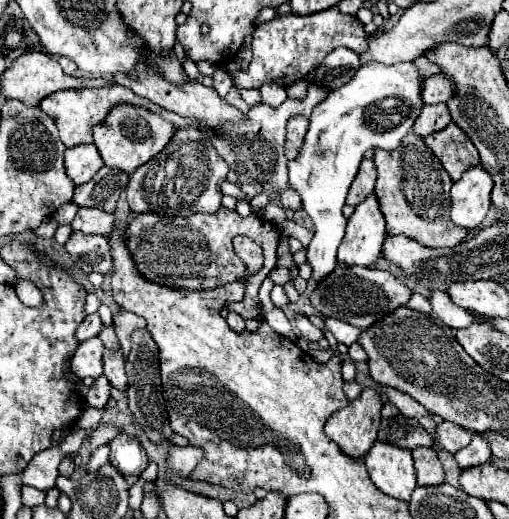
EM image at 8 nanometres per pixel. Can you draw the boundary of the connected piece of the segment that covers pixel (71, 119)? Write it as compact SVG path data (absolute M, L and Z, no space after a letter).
M110 85L110 87L100 87L100 89L70 89L70 91L58 91L58 93L52 93L48 95L42 103L40 103L40 109L50 115L54 121L56 121L56 127L60 131L60 139L66 147L74 147L74 145L82 145L82 143L92 143L92 127L96 123L102 123L104 117L108 115L108 111L118 105L118 103L132 103L132 105L140 105L140 107L146 107L158 115L162 115L164 119L172 121L174 127L184 127L188 123L192 123L190 119L186 117L180 117L172 111L166 111L154 103L150 103L148 99L142 99L138 95L134 95L128 87L122 87L122 85Z

